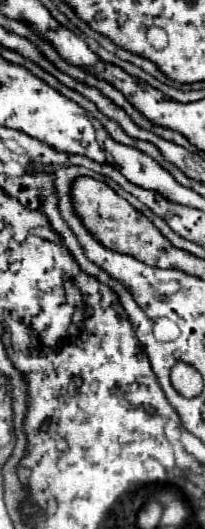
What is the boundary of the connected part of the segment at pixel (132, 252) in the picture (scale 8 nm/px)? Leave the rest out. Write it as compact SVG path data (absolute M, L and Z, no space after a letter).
M80 176L72 182L72 204L76 216L88 228L88 232L106 248L120 254L134 256L136 260L156 268L180 268L186 270L186 252L174 248L160 230L124 198L120 198L106 182Z

